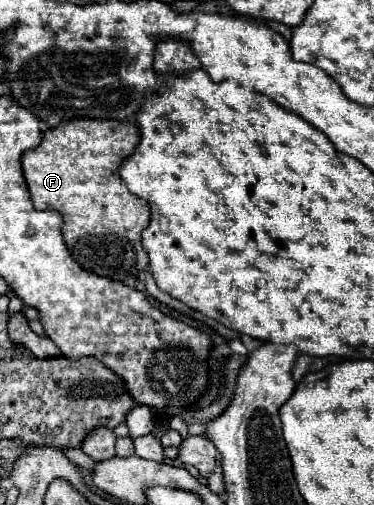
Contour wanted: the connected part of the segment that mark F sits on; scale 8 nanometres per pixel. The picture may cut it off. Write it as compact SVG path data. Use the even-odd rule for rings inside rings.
M77 118L61 122L59 126L47 130L37 148L23 152L21 166L23 176L33 200L33 206L39 210L57 210L63 216L63 240L71 256L89 272L127 282L139 276L147 268L149 258L141 246L141 232L149 224L149 204L143 198L137 198L125 188L117 168L127 158L139 142L139 128L131 122L119 120L95 120L95 118Z

